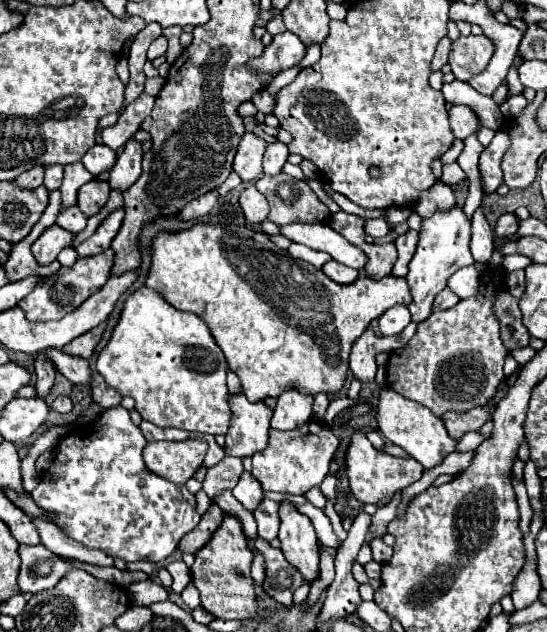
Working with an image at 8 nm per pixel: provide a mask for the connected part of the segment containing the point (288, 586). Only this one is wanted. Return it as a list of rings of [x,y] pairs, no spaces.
[[[247,539],[251,551],[259,551],[265,559],[267,579],[263,581],[263,593],[273,601],[289,607],[293,603],[293,591],[303,585],[301,573],[291,567],[279,549],[273,549],[265,539]]]

